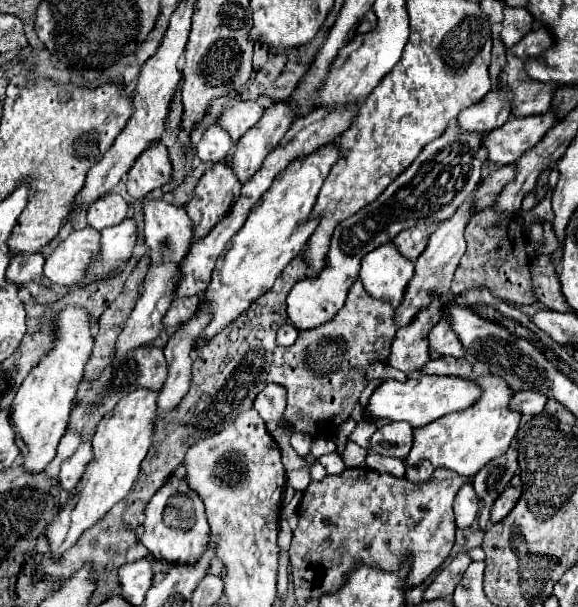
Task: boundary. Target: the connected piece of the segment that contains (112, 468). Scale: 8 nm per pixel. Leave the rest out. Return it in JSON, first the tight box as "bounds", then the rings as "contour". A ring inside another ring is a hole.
{"bounds":[46,389,156,559],"contour":[[[136,389],[130,395],[122,397],[118,405],[100,421],[98,431],[92,439],[92,461],[88,463],[72,499],[68,499],[66,505],[60,507],[58,515],[46,525],[46,539],[50,543],[50,555],[54,555],[54,559],[60,559],[64,551],[68,551],[88,527],[92,527],[110,507],[124,499],[132,489],[140,473],[140,463],[152,445],[156,399],[156,391]]]}

